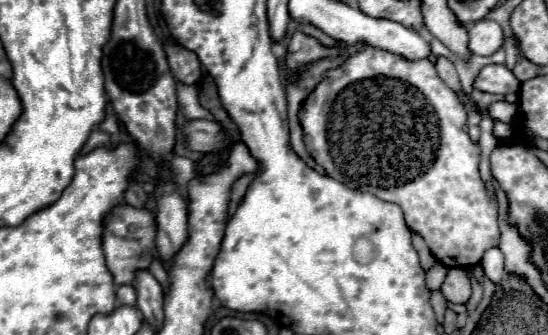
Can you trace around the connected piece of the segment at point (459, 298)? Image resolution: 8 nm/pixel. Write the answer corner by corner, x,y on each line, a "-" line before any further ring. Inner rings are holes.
450,269
440,291
450,303
466,303
472,295
472,287
470,287
470,279
468,279
466,271

